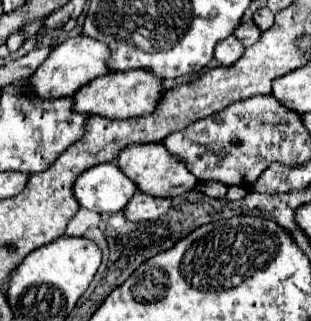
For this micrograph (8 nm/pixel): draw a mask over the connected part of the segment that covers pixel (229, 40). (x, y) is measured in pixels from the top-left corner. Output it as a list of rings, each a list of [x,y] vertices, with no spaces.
[[[227,36],[225,40],[217,42],[215,60],[219,64],[227,64],[229,66],[229,64],[233,64],[233,62],[237,62],[241,58],[243,50],[245,50],[245,46],[239,44],[239,40],[235,40],[235,36]]]

